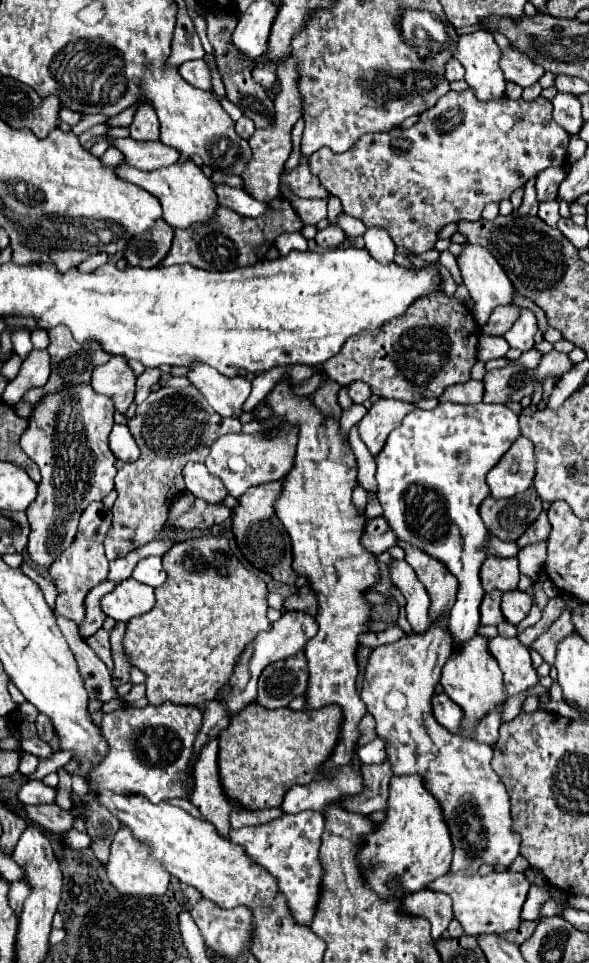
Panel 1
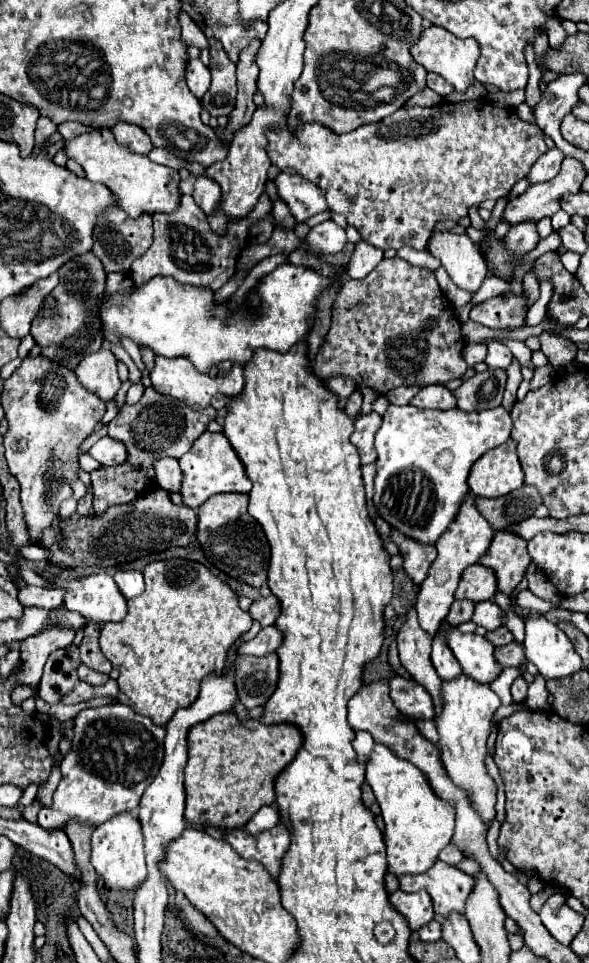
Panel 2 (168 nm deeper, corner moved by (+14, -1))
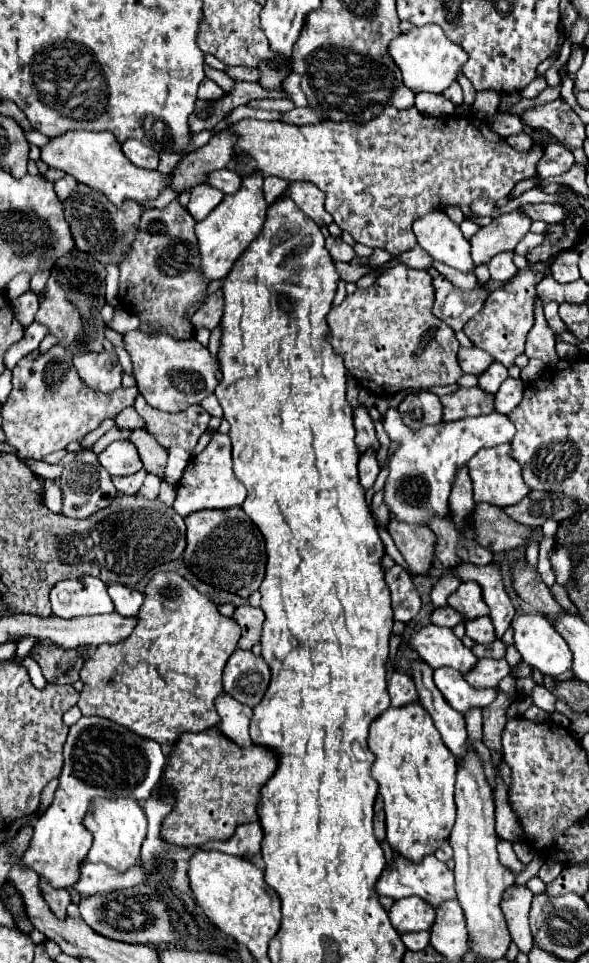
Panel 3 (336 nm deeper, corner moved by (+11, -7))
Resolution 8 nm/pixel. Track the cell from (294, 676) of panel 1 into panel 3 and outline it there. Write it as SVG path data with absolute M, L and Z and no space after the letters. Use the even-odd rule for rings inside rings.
M235 650L223 670L223 690L241 704L255 706L261 702L269 686L269 666L261 656L245 650Z

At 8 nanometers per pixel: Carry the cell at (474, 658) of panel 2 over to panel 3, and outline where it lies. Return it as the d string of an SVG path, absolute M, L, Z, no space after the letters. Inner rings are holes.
M427 624L413 632L407 640L407 646L415 650L419 658L431 668L447 666L459 672L467 672L477 662L473 652L461 644L451 628L441 628L435 624Z

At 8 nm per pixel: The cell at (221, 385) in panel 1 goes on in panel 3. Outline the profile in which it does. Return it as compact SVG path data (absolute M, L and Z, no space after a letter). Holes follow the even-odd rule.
M131 330L123 334L125 350L133 362L133 376L137 380L139 394L153 408L165 412L179 412L191 404L201 404L201 400L213 394L217 386L215 372L219 368L217 356L211 356L195 338L169 338L169 334L149 336L141 330Z

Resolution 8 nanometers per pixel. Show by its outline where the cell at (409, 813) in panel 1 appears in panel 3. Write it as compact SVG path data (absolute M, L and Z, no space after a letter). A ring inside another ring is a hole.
M419 702L401 708L389 706L387 712L371 724L369 748L375 754L375 762L371 766L373 778L379 782L379 794L383 796L385 802L387 842L399 856L419 862L423 856L433 854L449 838L455 822L453 786L455 786L457 764L453 760L453 754L445 750L445 744L441 742L441 734L437 732L431 716Z

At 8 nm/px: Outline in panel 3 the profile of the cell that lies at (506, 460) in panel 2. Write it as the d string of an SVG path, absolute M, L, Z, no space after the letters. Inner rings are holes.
M509 444L485 448L485 450L479 450L467 462L469 476L471 476L471 482L473 482L475 502L487 502L487 504L493 504L493 506L499 506L499 508L507 508L507 506L521 502L529 494L529 486L521 478L521 464L515 458L511 458L509 448L511 448Z

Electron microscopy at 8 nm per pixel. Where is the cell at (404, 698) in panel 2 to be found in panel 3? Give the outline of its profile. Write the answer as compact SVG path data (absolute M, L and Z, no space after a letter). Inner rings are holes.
M393 672L393 676L387 680L387 692L391 696L391 706L405 706L411 702L417 702L417 690L411 680L411 676L403 672Z

